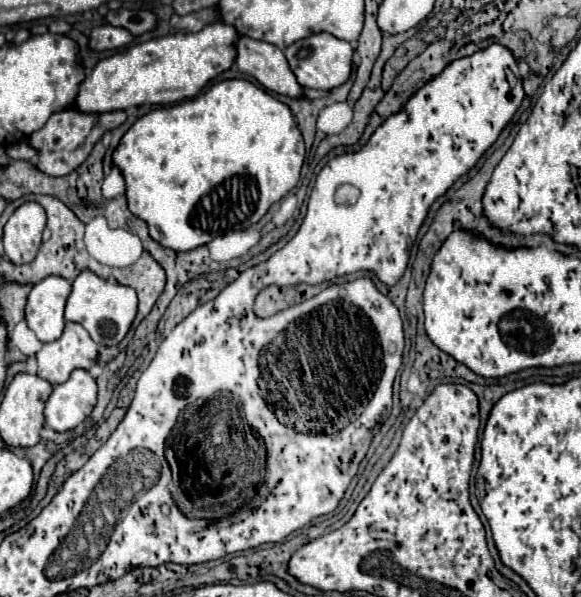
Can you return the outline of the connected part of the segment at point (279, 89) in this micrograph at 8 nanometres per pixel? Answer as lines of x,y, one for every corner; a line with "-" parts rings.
239,36
235,42
235,66
241,74
251,74
261,86
271,92
301,98
301,86
295,82
283,52
263,40

